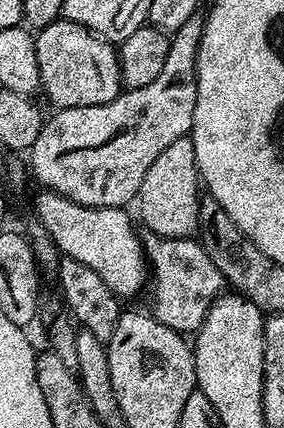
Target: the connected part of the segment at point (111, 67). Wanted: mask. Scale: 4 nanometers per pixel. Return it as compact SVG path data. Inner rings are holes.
M57 19L49 26L38 29L34 33L37 50L37 70L39 71L39 87L42 95L47 95L55 103L56 109L80 108L81 106L97 106L105 102L113 102L123 88L123 79L119 69L119 54L116 45L111 41L95 35L85 26L72 20Z

